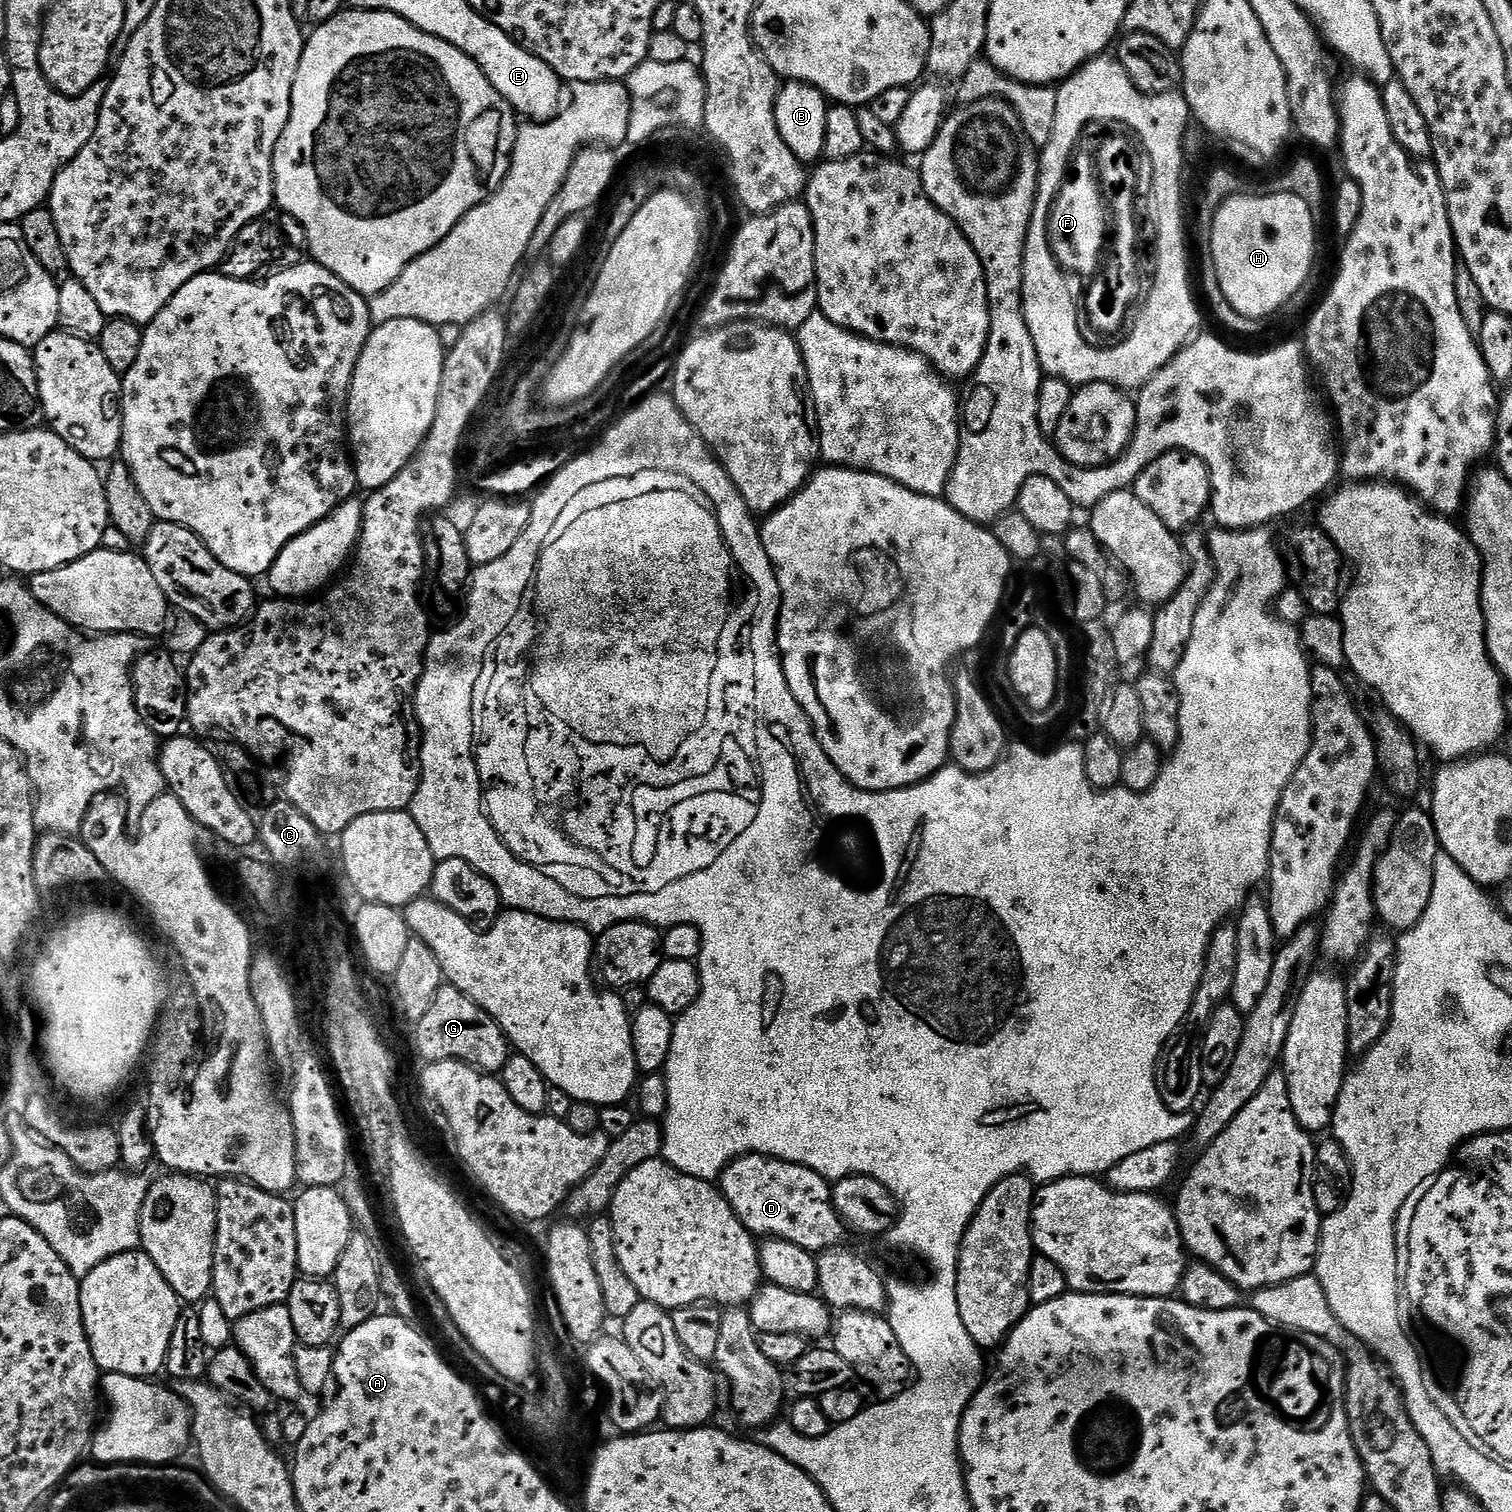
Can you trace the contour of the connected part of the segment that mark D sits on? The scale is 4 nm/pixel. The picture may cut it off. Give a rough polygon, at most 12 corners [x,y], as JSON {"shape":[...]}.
{"shape":[[749,1154],[718,1177],[753,1237],[813,1254],[846,1235],[829,1181]]}

